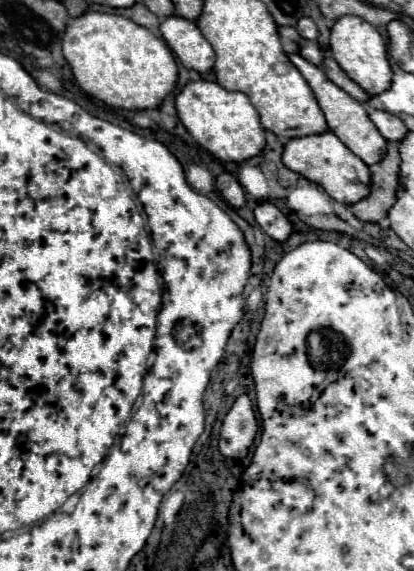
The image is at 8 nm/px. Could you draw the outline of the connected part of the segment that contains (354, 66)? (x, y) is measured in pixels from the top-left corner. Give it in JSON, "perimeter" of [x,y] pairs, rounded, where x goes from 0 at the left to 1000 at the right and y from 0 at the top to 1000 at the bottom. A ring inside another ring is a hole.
{"perimeter":[[[862,28],[819,32],[800,49],[795,84],[800,84],[800,95],[814,105],[814,112],[833,123],[833,130],[853,144],[862,144],[886,165],[896,165],[896,168],[920,165],[925,158],[940,154],[949,126],[944,126],[940,105],[935,105],[935,84],[930,84],[920,60],[901,46],[891,46],[891,39],[882,39],[877,32],[862,32]]]}

